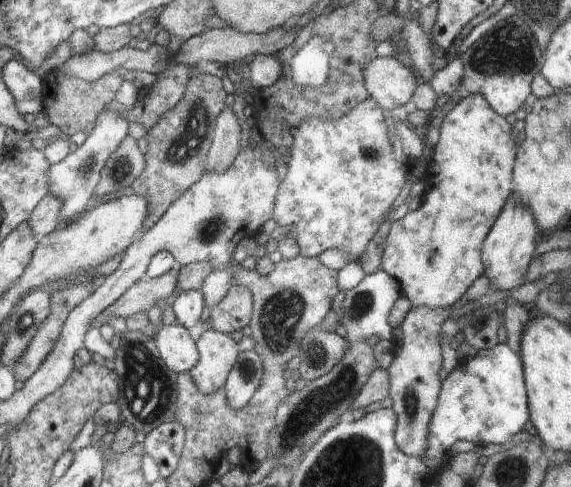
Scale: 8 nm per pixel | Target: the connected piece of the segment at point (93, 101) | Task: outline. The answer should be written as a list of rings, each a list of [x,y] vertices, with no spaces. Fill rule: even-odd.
[[[55,68],[45,74],[42,80],[43,89],[43,112],[48,118],[49,124],[58,126],[60,132],[71,137],[76,132],[89,134],[101,112],[109,105],[115,105],[115,94],[125,81],[122,75],[123,71],[115,70],[100,76],[94,81],[77,79],[73,75],[68,75]]]

